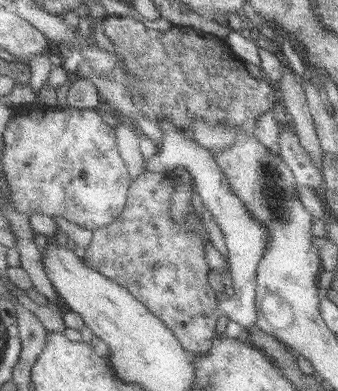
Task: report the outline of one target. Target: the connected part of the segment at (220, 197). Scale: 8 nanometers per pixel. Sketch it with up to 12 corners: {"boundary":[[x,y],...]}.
{"boundary":[[170,116],[147,171],[184,167],[224,233],[236,294],[226,316],[249,337],[268,231],[210,149]]}

